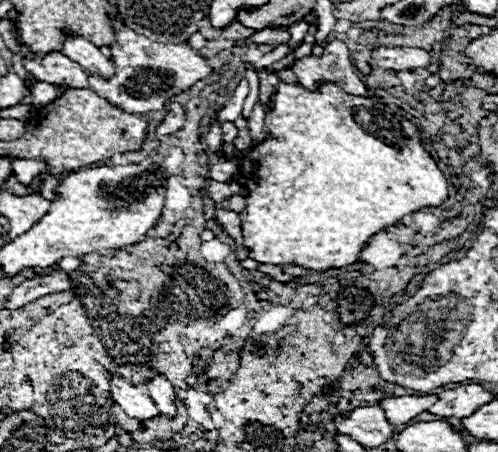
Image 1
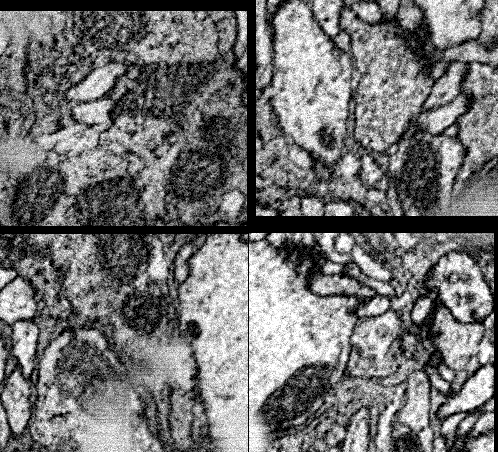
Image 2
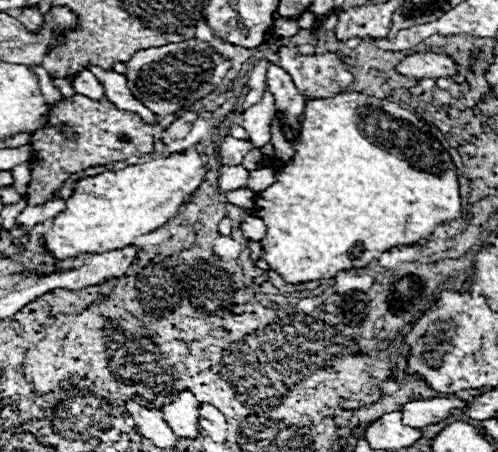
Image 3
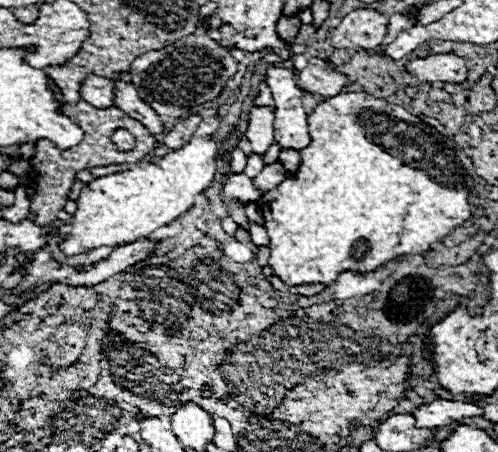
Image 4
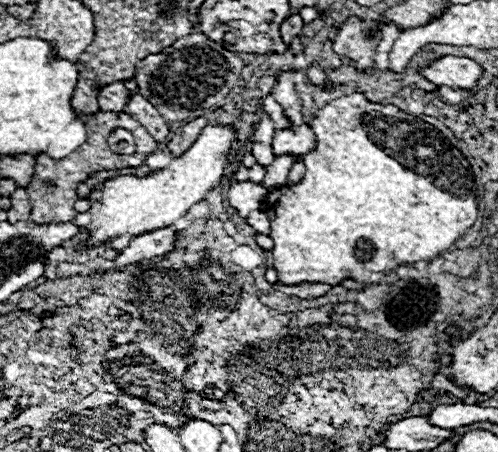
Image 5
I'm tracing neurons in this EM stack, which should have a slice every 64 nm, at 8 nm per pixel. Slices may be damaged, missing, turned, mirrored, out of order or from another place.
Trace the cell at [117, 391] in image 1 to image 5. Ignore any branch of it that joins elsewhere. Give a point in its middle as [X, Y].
[167, 445]

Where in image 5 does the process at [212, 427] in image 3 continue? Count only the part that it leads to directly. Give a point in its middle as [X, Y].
[232, 447]

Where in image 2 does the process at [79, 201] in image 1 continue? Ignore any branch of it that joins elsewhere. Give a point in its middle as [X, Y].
[310, 81]

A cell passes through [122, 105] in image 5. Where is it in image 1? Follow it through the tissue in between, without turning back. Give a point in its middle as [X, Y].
[57, 70]

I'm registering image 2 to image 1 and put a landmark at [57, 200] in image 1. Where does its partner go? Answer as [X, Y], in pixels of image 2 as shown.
[333, 38]

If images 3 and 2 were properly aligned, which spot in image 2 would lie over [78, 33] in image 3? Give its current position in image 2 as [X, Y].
[488, 105]

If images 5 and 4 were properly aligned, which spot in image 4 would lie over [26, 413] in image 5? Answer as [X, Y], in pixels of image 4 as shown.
[26, 413]

